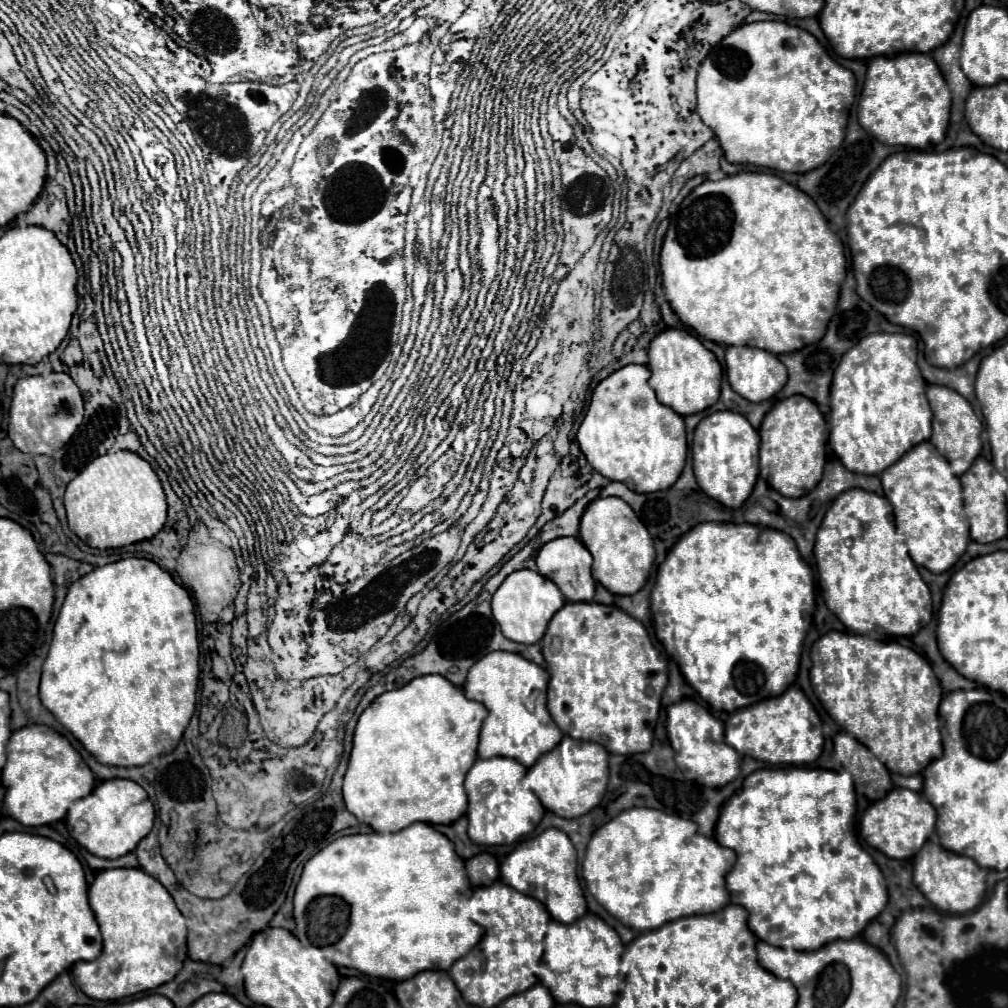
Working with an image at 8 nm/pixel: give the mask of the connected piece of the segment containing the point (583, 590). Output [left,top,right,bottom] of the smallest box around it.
[537,537,595,603]

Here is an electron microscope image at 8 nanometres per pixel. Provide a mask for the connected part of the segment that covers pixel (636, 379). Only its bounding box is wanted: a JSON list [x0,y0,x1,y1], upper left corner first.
[577,365,687,493]

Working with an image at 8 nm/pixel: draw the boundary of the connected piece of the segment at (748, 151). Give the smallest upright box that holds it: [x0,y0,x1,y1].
[697,21,853,173]

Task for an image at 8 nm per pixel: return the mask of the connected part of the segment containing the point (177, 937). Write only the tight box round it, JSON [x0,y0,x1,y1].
[73,869,187,1001]

